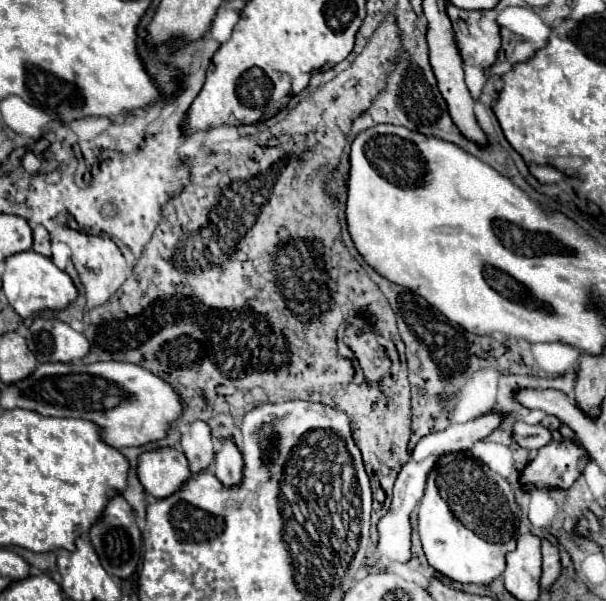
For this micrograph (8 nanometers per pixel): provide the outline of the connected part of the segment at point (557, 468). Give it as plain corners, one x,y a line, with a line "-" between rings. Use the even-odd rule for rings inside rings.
572,440
550,442
542,446
536,458
524,466
520,472
520,486
522,490
568,490
580,476
586,462
586,450
578,448

